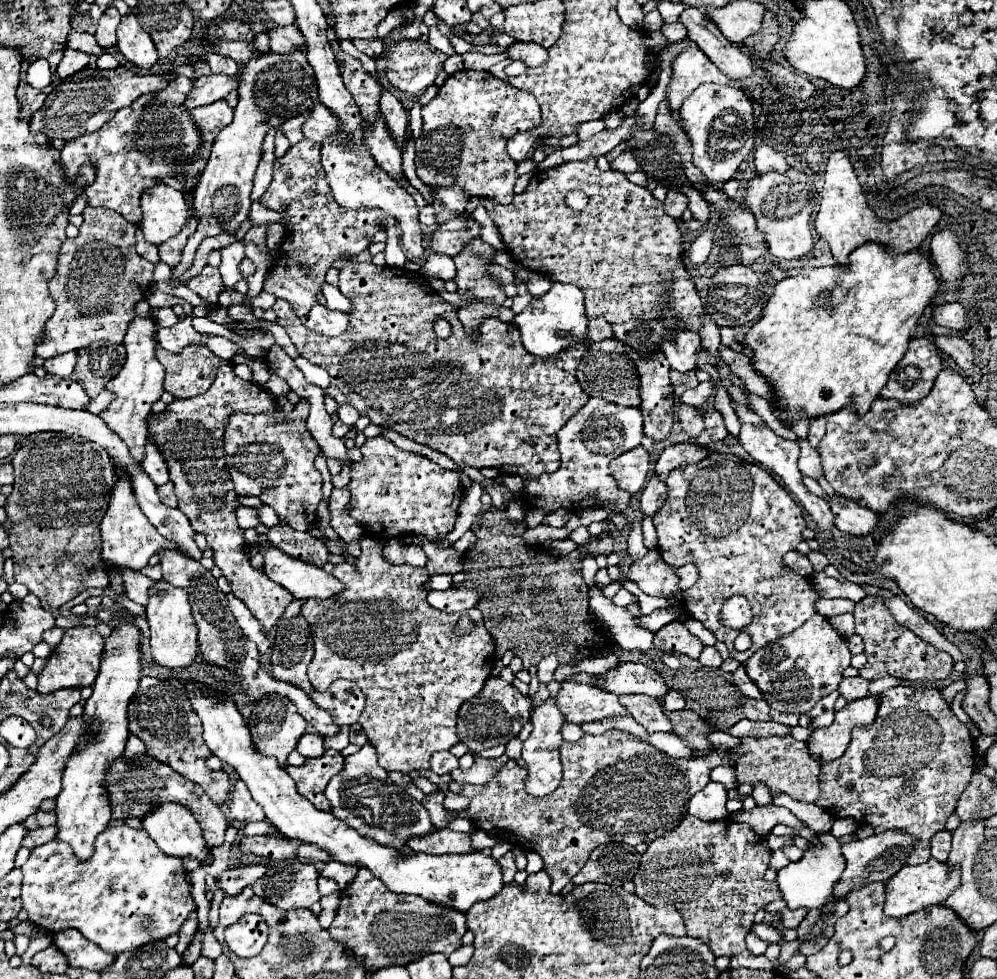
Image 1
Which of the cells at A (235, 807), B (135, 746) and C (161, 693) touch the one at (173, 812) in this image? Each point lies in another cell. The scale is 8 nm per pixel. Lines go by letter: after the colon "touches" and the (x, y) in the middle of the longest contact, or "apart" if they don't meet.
A: apart
B: apart
C: apart

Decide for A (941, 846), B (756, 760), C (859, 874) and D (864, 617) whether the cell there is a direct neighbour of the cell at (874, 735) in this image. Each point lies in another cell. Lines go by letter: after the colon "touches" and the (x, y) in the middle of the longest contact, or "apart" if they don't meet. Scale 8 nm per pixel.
A: touches (931, 839)
B: touches (819, 784)
C: touches (906, 832)
D: touches (913, 682)

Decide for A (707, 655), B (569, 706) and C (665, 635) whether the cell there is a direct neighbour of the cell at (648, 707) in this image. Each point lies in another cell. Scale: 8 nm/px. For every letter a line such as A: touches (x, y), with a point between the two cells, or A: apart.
A: apart
B: touches (622, 704)
C: apart

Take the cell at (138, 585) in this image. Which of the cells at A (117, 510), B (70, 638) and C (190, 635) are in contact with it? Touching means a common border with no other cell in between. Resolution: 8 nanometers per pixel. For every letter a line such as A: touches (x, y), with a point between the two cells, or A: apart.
A: touches (130, 569)
B: apart
C: touches (151, 594)

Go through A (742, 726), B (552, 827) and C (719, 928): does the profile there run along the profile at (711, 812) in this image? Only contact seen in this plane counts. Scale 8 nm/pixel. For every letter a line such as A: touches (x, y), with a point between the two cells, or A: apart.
A: apart
B: touches (694, 794)
C: touches (707, 820)

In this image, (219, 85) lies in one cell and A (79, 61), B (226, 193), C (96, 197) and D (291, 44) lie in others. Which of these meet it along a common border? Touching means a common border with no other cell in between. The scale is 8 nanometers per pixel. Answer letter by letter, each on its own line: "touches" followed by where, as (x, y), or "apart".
A: apart
B: touches (239, 82)
C: touches (187, 96)
D: apart

